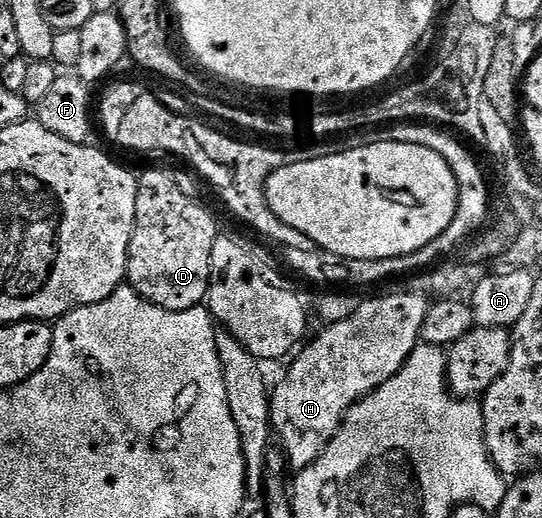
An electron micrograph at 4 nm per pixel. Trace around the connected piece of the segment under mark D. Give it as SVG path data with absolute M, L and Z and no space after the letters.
M148 171L136 180L136 227L130 237L128 250L127 286L133 287L140 296L167 311L188 311L207 300L208 282L212 280L210 253L218 238L212 215L200 203L195 203L168 171Z

